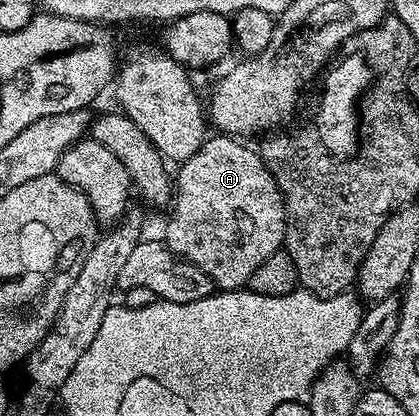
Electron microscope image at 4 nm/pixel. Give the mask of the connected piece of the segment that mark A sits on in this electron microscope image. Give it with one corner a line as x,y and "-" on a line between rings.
225,134
211,135
200,146
200,150
196,154
192,154
192,158
181,161
177,165
178,176
173,181
173,199
168,205
170,217
166,220
166,236
164,235
164,243
167,248
176,256
181,256
182,259
194,264
200,270
204,270
204,274
208,274
208,278
219,289
222,290
242,290
249,285
250,275
256,271
256,266
260,266
260,262
264,262
272,254
276,254
284,244
286,239
286,207
282,201
280,190
276,186
276,182
272,178
272,174
266,168
266,163
262,161
261,156
253,147
245,148
241,139

